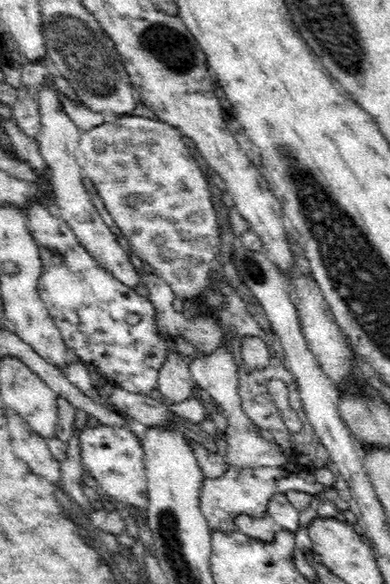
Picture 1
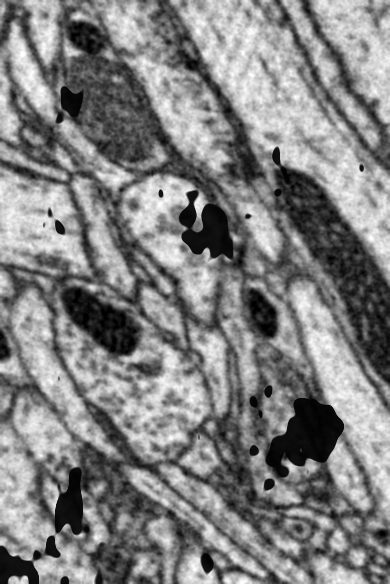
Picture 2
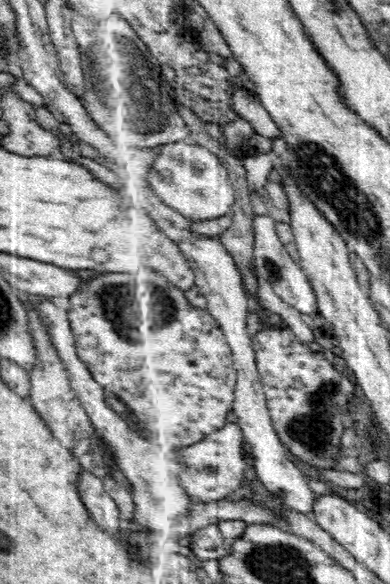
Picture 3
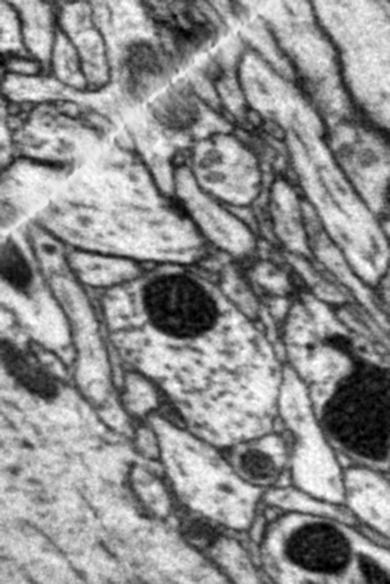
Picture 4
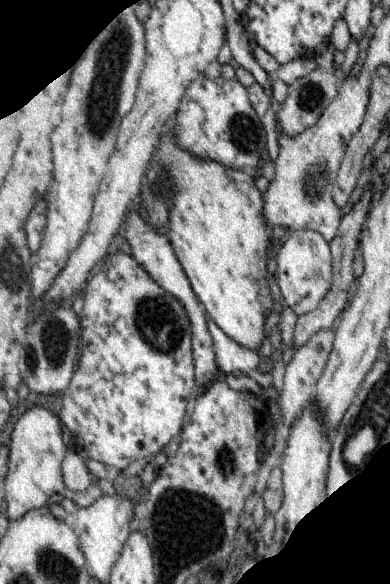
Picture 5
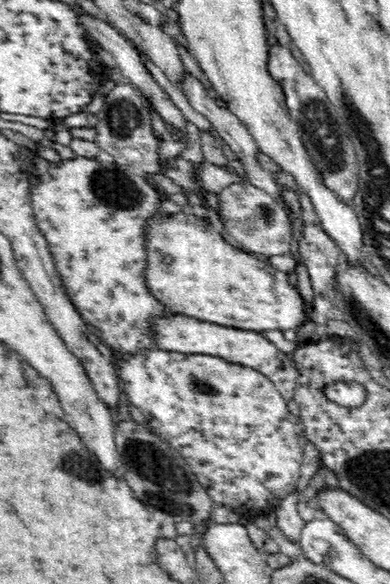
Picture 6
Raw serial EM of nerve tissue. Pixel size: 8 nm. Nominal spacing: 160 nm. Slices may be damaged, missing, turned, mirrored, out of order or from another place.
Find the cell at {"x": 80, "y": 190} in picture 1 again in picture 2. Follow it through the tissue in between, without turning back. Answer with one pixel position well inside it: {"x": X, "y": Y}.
{"x": 106, "y": 254}

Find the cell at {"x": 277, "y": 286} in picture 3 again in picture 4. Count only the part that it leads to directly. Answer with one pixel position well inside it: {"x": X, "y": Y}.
{"x": 286, "y": 210}

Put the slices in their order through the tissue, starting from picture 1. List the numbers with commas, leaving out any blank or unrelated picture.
1, 2, 3, 4, 5, 6

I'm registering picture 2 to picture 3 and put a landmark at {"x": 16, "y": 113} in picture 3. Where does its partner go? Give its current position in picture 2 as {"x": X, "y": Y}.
{"x": 24, "y": 137}

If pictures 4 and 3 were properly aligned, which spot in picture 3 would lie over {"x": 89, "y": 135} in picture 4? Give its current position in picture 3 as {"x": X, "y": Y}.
{"x": 84, "y": 154}

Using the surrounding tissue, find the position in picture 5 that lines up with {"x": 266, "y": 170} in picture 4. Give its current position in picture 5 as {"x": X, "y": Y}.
{"x": 318, "y": 279}

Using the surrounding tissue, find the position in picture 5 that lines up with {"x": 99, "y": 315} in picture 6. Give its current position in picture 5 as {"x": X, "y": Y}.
{"x": 140, "y": 232}

